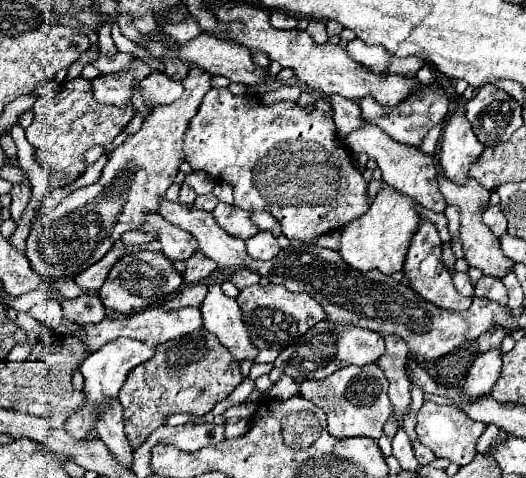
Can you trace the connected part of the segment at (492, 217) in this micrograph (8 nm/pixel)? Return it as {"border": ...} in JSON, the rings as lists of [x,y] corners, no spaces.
{"border":[[[498,205],[488,207],[488,209],[484,211],[484,219],[482,219],[482,221],[492,229],[492,233],[494,233],[496,237],[502,237],[502,235],[506,233],[506,217],[504,217],[504,213],[500,211]]]}

